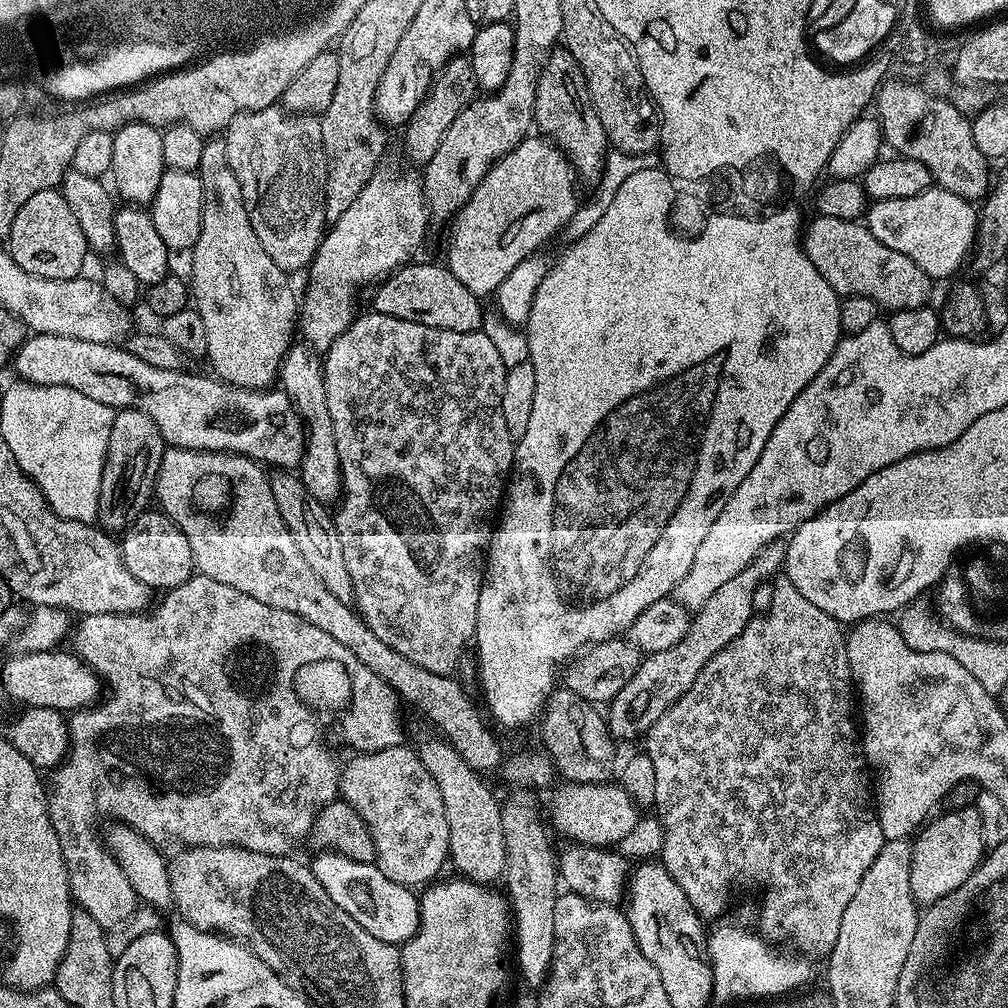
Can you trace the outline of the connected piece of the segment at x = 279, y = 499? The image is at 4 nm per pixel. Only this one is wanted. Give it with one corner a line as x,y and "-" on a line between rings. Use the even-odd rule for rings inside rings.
276,474
271,477
274,502
278,504
278,514
282,514
282,522
286,522
286,530
290,530
298,550
302,550
302,558
306,558
310,570
318,574
326,590
338,598
338,602
352,604
354,584
350,582
350,574
346,574
346,558
342,558
342,542
338,542
338,530
333,513
318,498
306,490
299,475

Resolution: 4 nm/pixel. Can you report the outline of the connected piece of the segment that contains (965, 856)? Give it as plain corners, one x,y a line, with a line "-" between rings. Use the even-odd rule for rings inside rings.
976,807
956,808
945,816
939,816
929,819
911,841
910,890
920,906
932,904
938,898
958,890
958,886
970,878
986,855
982,818
978,816

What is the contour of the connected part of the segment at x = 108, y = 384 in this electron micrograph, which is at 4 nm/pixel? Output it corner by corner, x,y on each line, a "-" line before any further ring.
32,334
25,339
20,345
20,349
16,351
14,357
14,369
21,381
37,384
38,386
66,386
70,390
78,390
78,394
86,394
86,398
94,398
94,402
102,402
106,406
110,406
113,410
122,408
133,408
134,410
142,410
149,418
150,422
154,422
154,426
158,426
158,430
162,434
165,445
173,448
185,448
186,450
202,450
203,452
237,452
240,456
248,456
251,460
259,462
261,465
269,466
273,464
276,470
296,470
299,469
300,459
304,453
304,435
299,416
296,409
288,400
288,396
283,390
257,390
254,388
239,388
233,384
226,384
222,380
208,376
195,376
192,372
184,372
180,368
174,370
161,370
158,366
150,366
150,362
142,362
142,358
138,358
134,354
128,352
127,347
117,346
115,344
103,344
102,342
82,342
82,338
62,338
54,334

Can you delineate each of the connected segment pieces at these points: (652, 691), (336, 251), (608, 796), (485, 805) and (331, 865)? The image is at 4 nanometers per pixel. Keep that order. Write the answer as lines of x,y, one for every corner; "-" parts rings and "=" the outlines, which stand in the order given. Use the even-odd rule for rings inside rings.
783,539
770,542
758,550
758,554
730,582
718,586
710,598
692,617
692,625
680,642
666,650
647,653
641,659
638,670
634,670
634,678
618,690
618,694
606,708
606,719
609,734
616,742
621,740
639,741
658,720
694,684
694,678
702,672
702,666
718,654
728,643
738,636
752,620
756,604
756,591
760,584
767,585
783,569
787,547
=
377,167
375,173
366,182
362,194
350,202
346,214
337,220
331,221
330,227
325,231
315,258
307,269
308,289
302,292
302,303
298,308
298,332
302,335
303,343
307,344
313,352
323,354
330,350
330,346
344,331
352,325
357,315
356,295
360,288
375,285
384,280
398,268
413,259
416,247
424,240
424,230
430,225
428,204
424,201
424,186
419,179
416,180
408,172
399,172
396,168
=
619,783
561,784
561,788
552,796
551,827
556,827
562,835
569,836
569,841
587,842
593,846
614,846
636,825
638,805
=
432,734
429,740
418,744
422,766
430,770
430,778
438,782
442,806
446,806
446,822
450,826
448,855
459,875
476,884
492,886
503,877
506,867
506,838
502,830
501,801
488,789
485,777
468,765
447,740
=
321,851
310,860
310,867
314,878
322,882
328,897
346,910
346,914
350,914
350,918
354,918
362,930
370,930
374,938
400,946
407,937
415,934
416,927
420,925
420,904
417,893
409,885
386,878
376,864
354,862
354,858
348,858
340,852

